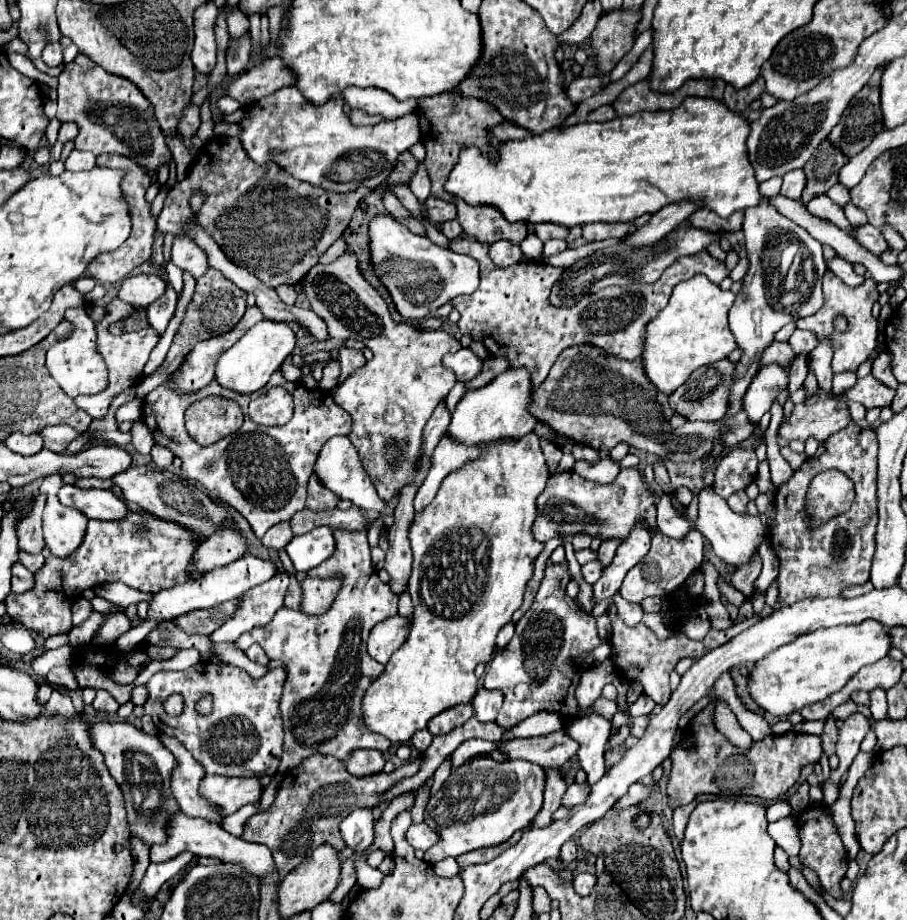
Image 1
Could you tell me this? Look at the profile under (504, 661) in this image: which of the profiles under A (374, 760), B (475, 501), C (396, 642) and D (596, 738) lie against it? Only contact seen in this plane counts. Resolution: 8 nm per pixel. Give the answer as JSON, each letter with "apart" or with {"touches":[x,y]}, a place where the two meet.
{"A":"apart","B":{"touches":[492,656]},"C":"apart","D":{"touches":[587,715]}}

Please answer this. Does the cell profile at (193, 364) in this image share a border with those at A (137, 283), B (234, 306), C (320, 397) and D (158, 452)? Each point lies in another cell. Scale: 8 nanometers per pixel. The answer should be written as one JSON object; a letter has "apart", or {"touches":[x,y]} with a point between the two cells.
{"A":"apart","B":{"touches":[207,339]},"C":{"touches":[187,393]},"D":"apart"}

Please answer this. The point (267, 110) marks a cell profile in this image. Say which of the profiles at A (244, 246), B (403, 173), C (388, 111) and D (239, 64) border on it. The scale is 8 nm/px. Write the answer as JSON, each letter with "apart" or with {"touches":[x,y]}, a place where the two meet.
{"A":{"touches":[295,177]},"B":{"touches":[395,163]},"C":{"touches":[400,117]},"D":"apart"}

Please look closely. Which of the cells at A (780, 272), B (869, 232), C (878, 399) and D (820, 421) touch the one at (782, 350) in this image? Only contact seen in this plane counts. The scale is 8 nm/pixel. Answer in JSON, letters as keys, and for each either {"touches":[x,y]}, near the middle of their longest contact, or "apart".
{"A":{"touches":[763,351]},"B":"apart","C":"apart","D":"apart"}

